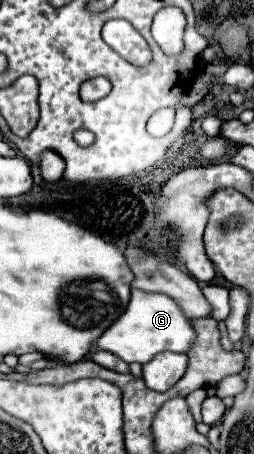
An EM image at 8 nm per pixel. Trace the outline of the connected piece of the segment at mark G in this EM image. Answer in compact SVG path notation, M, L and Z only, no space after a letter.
M133 290L129 308L121 314L121 320L115 320L103 336L97 340L97 348L107 350L111 354L117 354L127 364L139 362L147 364L153 360L159 352L189 352L189 348L195 342L195 330L189 322L189 318L183 314L183 310L177 306L175 300L171 300L165 294L151 294L143 290Z

